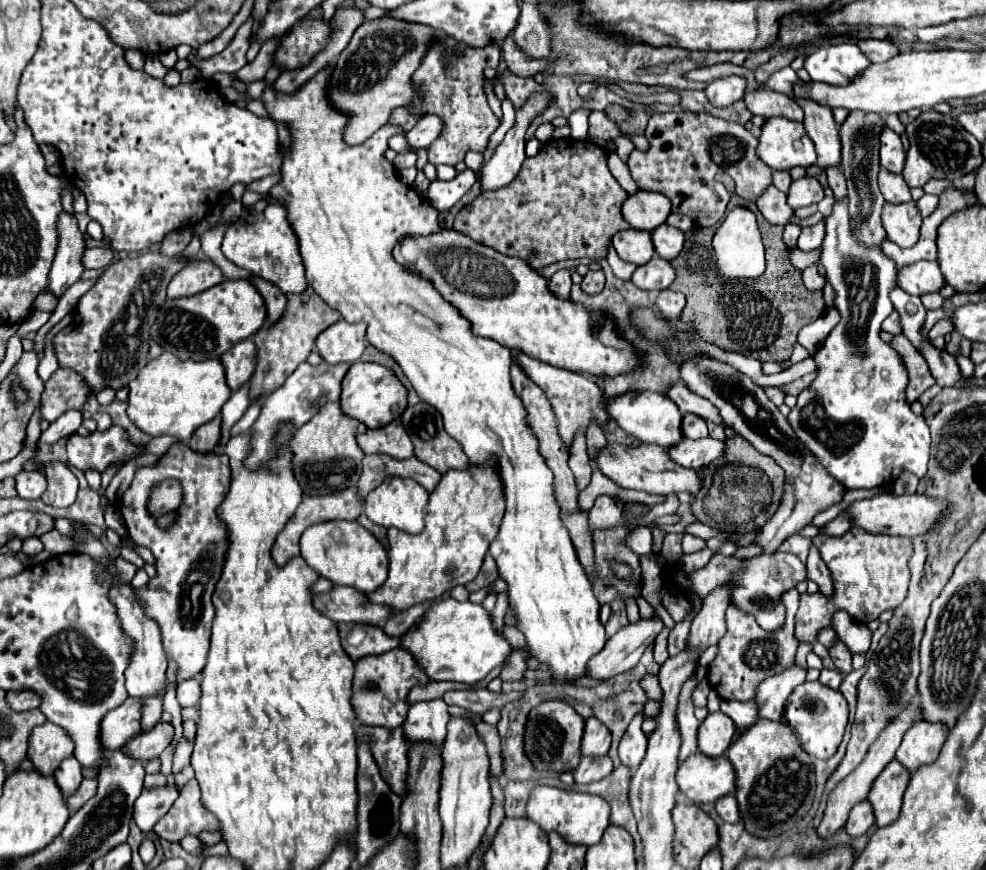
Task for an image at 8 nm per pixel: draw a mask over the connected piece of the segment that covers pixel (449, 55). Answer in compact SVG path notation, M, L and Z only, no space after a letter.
M437 33L433 37L433 45L429 45L419 69L413 73L413 85L417 89L417 97L413 97L411 107L413 113L433 113L441 117L443 129L427 147L429 163L433 165L457 165L463 161L467 151L485 151L489 145L489 137L499 127L499 119L493 115L485 95L485 69L497 69L501 61L499 45L485 45L481 49L473 49L469 45L461 45L461 41L453 41L453 37L445 37Z

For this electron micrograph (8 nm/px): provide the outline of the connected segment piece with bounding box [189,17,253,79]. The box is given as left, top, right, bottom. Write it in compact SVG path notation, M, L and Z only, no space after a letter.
M249 17L235 33L235 37L231 39L231 43L215 57L209 59L197 59L194 54L189 56L189 60L205 79L211 79L215 73L235 73L239 71L247 59L245 53L249 49L249 35L253 31L253 17Z

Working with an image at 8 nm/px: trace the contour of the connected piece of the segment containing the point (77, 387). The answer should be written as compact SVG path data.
M57 369L53 377L45 383L41 397L43 419L53 423L61 413L69 409L81 409L89 397L87 383L71 369Z

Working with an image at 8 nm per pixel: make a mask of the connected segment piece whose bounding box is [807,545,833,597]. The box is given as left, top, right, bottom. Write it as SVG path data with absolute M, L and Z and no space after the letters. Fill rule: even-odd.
M811 545L809 549L809 557L807 557L807 579L815 581L819 585L819 591L823 595L831 595L833 587L831 587L831 573L827 569L827 565L821 561L819 549L815 545Z

